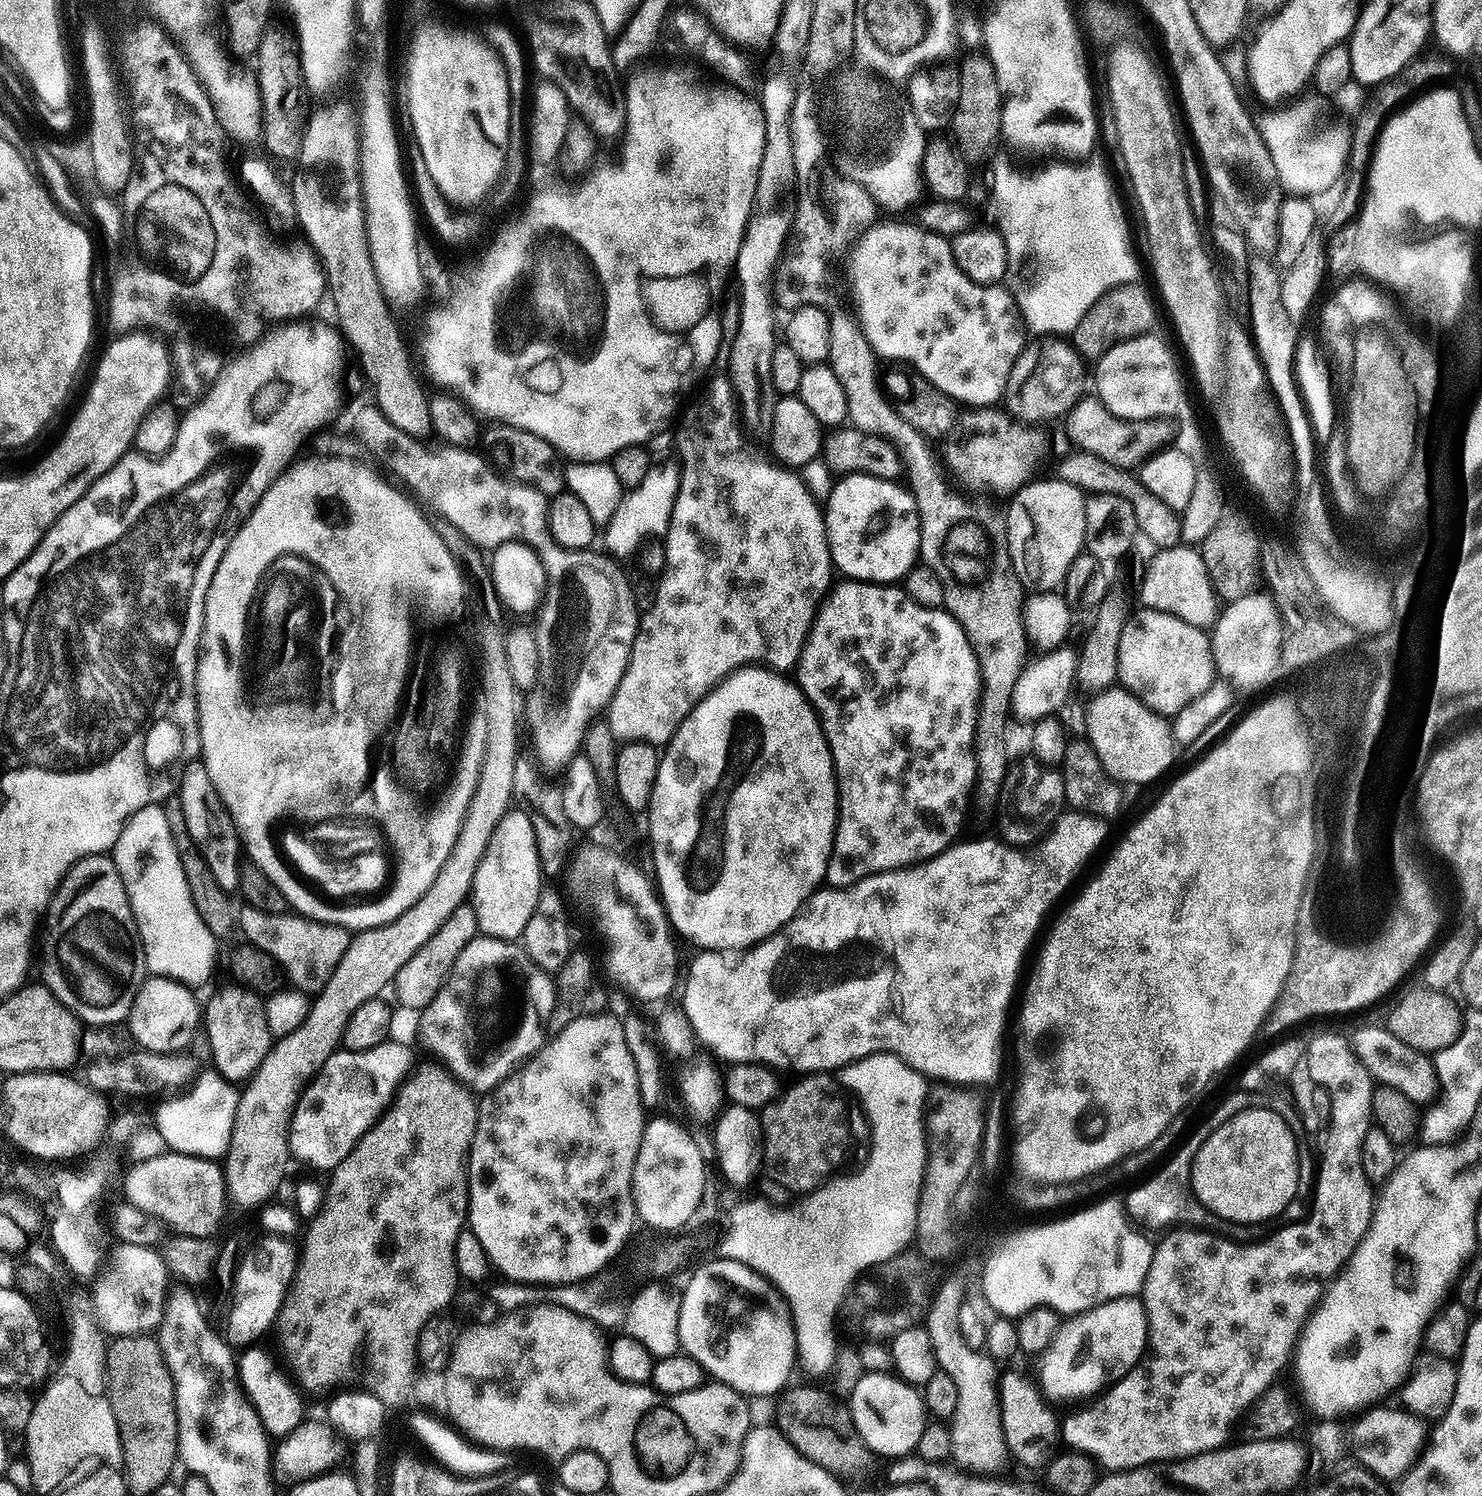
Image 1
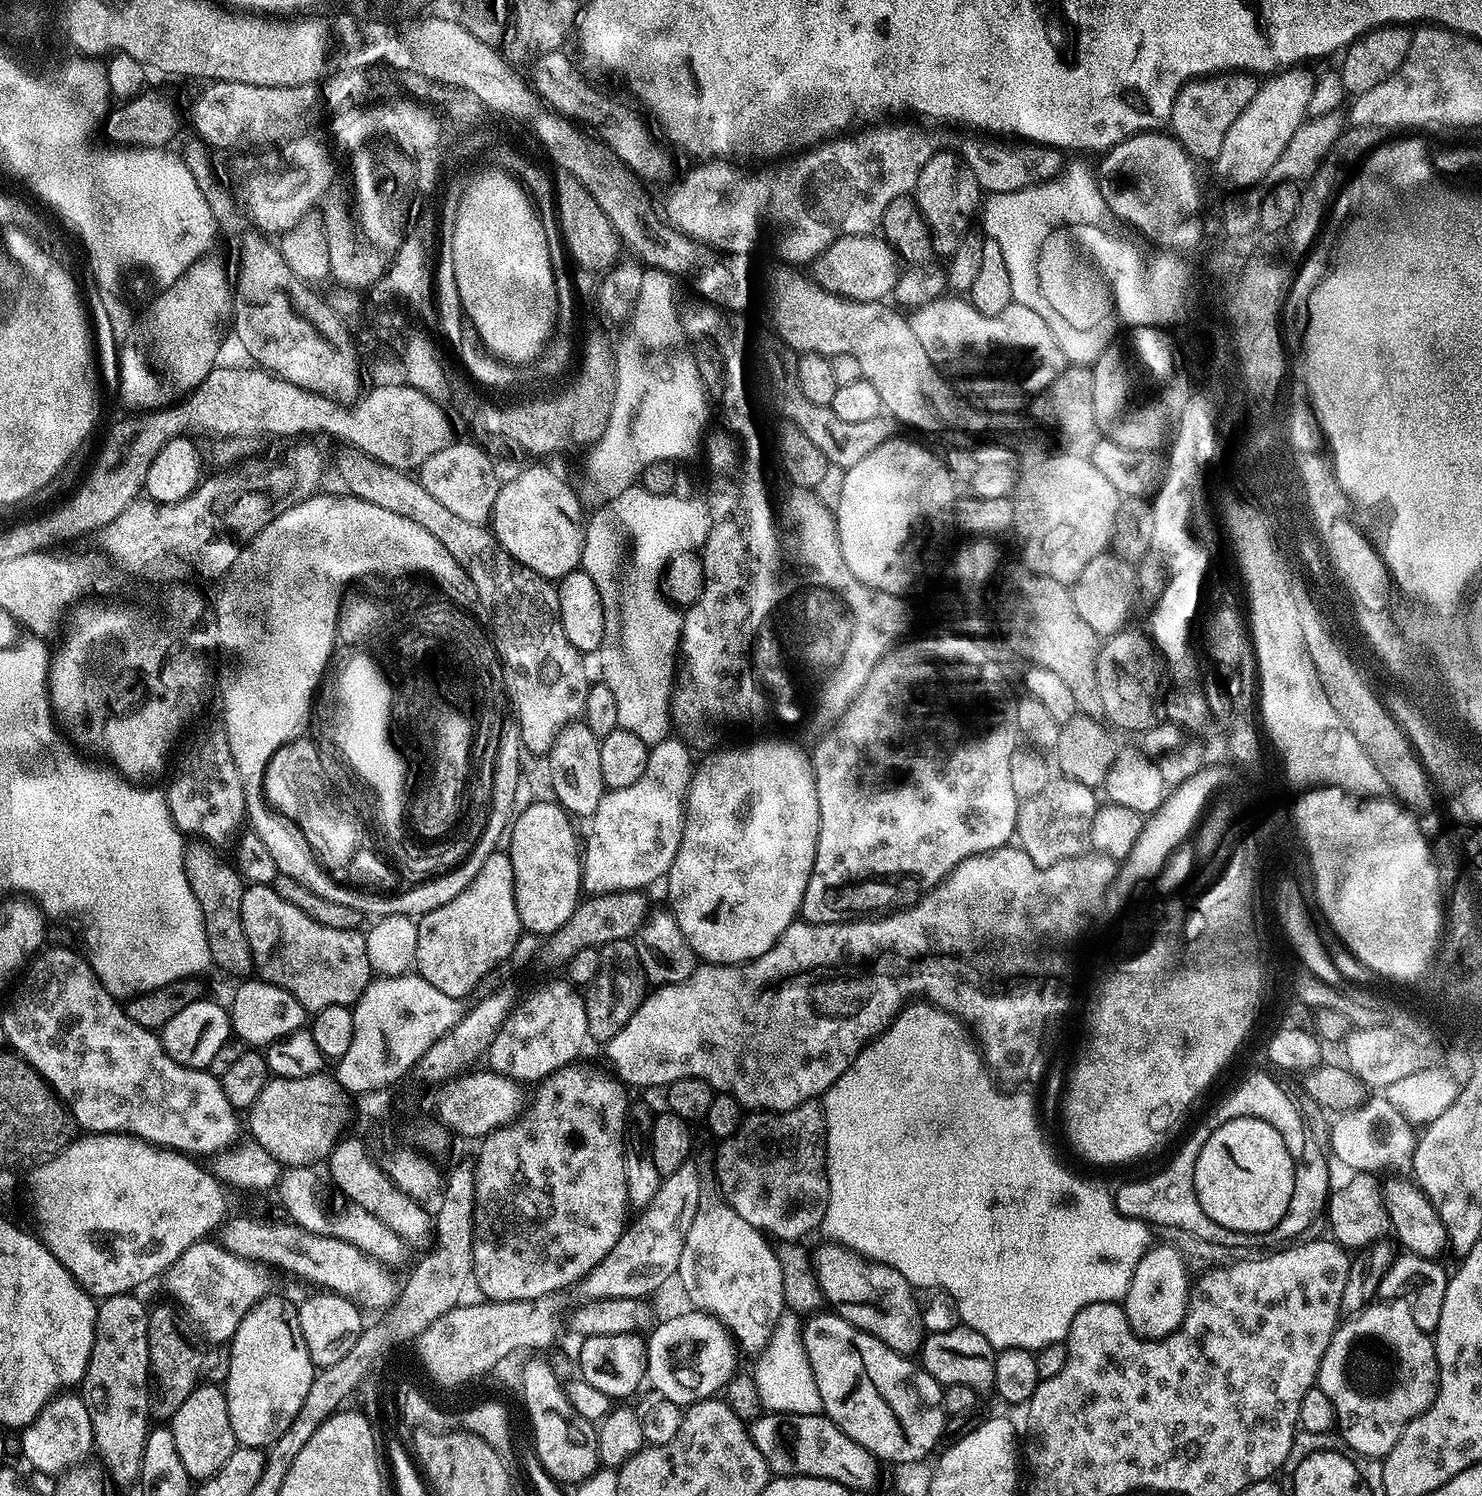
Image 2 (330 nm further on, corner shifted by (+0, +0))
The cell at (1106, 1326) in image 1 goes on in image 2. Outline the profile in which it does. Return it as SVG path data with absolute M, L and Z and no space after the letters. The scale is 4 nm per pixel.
M1158 1244L1149 1247L1148 1253L1138 1262L1134 1278L1130 1278L1128 1292L1122 1301L1128 1325L1137 1336L1142 1336L1145 1340L1161 1340L1163 1336L1178 1331L1188 1313L1190 1299L1188 1268L1184 1265L1179 1250L1168 1244Z

